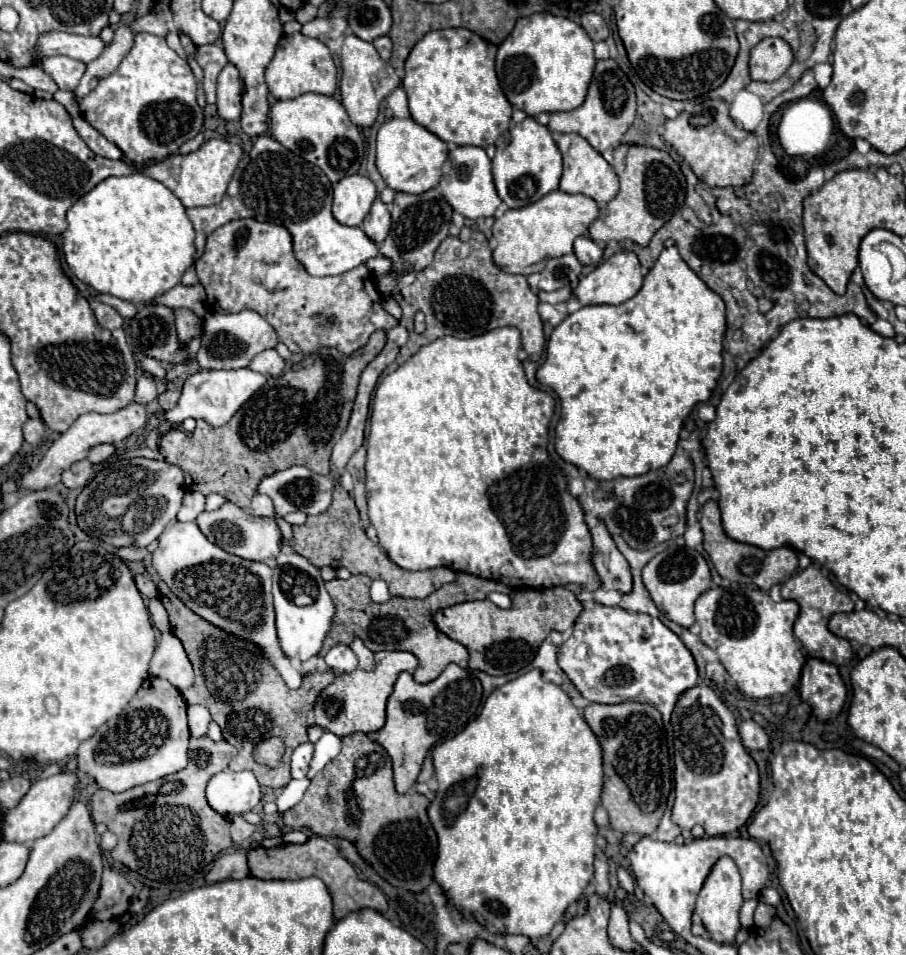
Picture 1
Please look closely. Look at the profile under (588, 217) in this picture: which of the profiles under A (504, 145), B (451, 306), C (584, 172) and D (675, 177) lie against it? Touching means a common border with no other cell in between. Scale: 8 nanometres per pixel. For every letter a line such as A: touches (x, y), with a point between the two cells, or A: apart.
A: touches (535, 200)
B: touches (504, 270)
C: touches (578, 193)
D: touches (592, 221)

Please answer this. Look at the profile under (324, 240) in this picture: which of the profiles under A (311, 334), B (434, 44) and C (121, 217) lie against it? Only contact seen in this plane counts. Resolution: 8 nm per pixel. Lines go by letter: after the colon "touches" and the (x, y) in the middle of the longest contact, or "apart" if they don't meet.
A: touches (291, 241)
B: apart
C: touches (194, 232)

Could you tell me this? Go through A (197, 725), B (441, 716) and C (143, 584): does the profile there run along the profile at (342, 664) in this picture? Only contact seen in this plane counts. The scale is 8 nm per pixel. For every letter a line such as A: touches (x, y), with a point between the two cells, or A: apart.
A: apart
B: apart
C: apart

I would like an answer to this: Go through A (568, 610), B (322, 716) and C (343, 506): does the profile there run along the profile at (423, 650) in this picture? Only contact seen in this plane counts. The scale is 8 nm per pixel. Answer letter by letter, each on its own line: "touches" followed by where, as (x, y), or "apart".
A: touches (449, 636)
B: touches (402, 650)
C: touches (429, 594)

